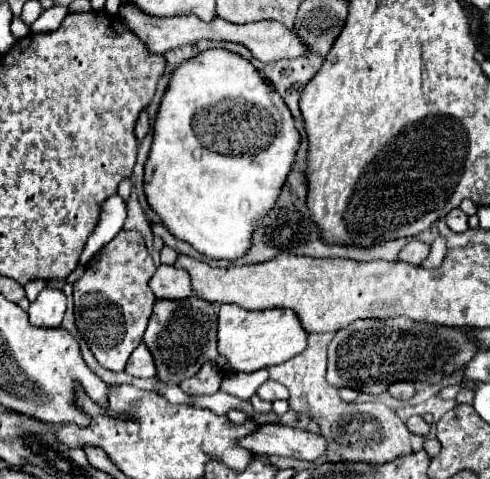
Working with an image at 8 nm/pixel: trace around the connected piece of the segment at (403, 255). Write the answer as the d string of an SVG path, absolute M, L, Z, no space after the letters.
M410 240L404 250L400 252L400 260L408 262L408 264L414 264L414 266L420 266L422 260L430 254L430 244L424 244L420 240Z

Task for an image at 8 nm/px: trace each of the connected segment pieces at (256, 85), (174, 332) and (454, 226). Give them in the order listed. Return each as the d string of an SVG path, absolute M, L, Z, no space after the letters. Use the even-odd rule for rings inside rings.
M210 48L204 52L198 52L192 60L184 60L184 64L178 64L176 70L170 76L170 84L164 92L164 98L160 102L158 114L154 118L154 140L152 148L144 166L144 194L148 200L148 206L158 214L160 222L178 238L194 246L200 254L214 258L214 260L236 260L250 248L250 238L256 230L256 224L268 214L268 210L274 206L282 184L286 182L286 176L292 168L296 148L300 144L300 134L294 126L294 120L290 116L288 106L284 100L270 88L270 84L256 72L256 68L242 56L228 52L224 48Z
M190 296L184 300L156 300L150 324L144 332L144 344L150 348L154 356L158 378L162 382L180 384L182 380L198 374L198 370L206 362L216 362L224 376L234 374L234 370L228 368L228 362L220 356L216 348L216 326L218 326L216 306L200 300L198 296ZM206 306L208 306L208 324L206 324Z
M456 208L456 210L452 210L452 212L446 216L446 224L448 224L448 228L454 230L454 232L466 232L466 230L468 230L468 216L466 216L460 208Z

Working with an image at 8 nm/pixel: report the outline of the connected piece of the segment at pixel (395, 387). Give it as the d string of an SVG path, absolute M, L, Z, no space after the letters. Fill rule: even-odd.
M396 382L396 384L392 384L392 386L388 388L388 392L390 392L394 398L406 402L406 400L410 400L410 398L416 394L416 388L414 388L412 382Z

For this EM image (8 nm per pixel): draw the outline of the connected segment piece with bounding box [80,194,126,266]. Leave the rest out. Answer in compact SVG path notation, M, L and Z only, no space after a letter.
M116 194L116 196L110 196L110 200L104 202L104 206L100 208L100 220L96 224L96 230L90 234L88 242L86 242L86 248L80 256L80 264L88 264L88 260L100 250L104 248L124 226L124 220L126 220L126 204L124 200Z

